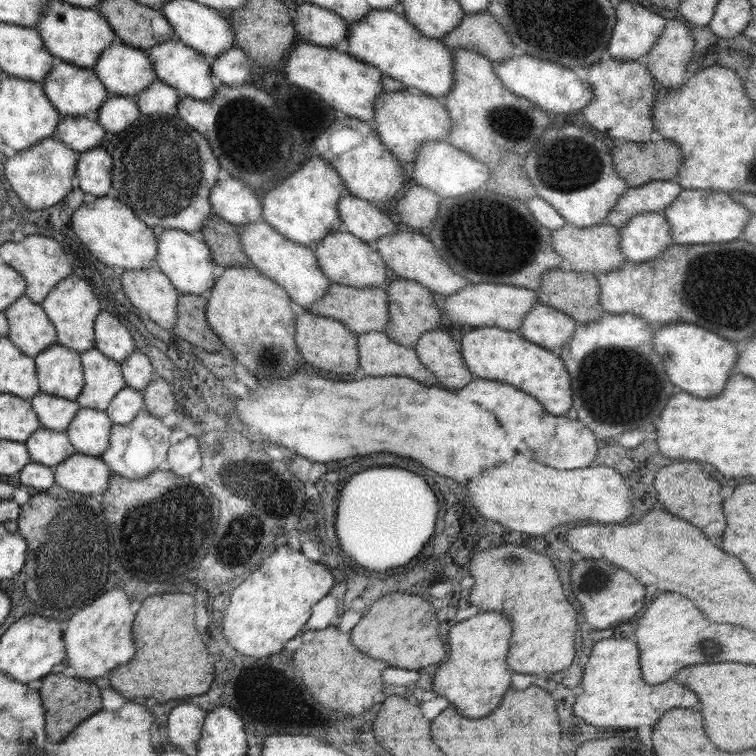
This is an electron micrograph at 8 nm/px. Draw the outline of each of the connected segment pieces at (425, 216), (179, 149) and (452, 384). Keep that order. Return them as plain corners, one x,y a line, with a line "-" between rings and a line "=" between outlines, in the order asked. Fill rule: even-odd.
414,185
396,204
397,216
403,224
413,226
413,228
421,228
421,226
433,224
433,220
437,216
439,198
433,192
429,192
427,188
=
175,114
139,116
135,124
115,138
117,142
111,148
111,188
117,192
117,200
121,196
121,202
148,227
161,226
198,235
212,214
209,190
219,180
217,158
203,136
187,128
=
438,329
425,332
413,347
420,363
432,372
436,384
445,388
463,388
473,381
459,354
457,338

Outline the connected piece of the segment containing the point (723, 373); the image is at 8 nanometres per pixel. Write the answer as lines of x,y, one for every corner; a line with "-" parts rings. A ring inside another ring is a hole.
691,324
661,326
654,331
654,334
653,348
657,356
663,360
667,368
665,372
672,385
699,398
715,397
724,389
738,357
733,342
727,342
727,339
723,340
718,334
705,332
703,328
-
667,348
669,348
669,356
667,356

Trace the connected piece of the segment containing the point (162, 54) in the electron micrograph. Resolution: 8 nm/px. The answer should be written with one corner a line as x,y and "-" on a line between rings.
173,38
152,46
146,54
153,65
157,80
174,88
180,96
188,96
193,100
209,100
213,96
215,88
211,85
210,64
206,63
201,53

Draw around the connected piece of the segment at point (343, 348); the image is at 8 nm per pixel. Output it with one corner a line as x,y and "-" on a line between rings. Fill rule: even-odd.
297,310
295,317
295,342
303,362
309,362
315,368
329,370
335,374
349,374
358,366
358,348
356,335
338,321
322,318
309,312

